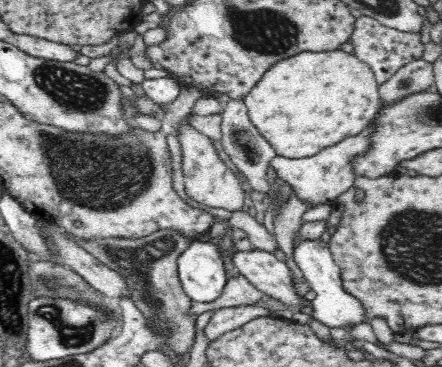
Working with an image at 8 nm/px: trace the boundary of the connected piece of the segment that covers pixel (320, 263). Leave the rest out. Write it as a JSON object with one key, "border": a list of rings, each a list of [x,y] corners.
{"border":[[[297,237],[292,248],[292,259],[311,289],[317,293],[315,300],[311,303],[314,309],[314,317],[317,320],[324,322],[330,328],[345,326],[349,322],[366,322],[363,307],[359,301],[343,291],[343,287],[341,287],[340,268],[333,260],[333,253],[331,253],[327,241],[320,238]]]}

